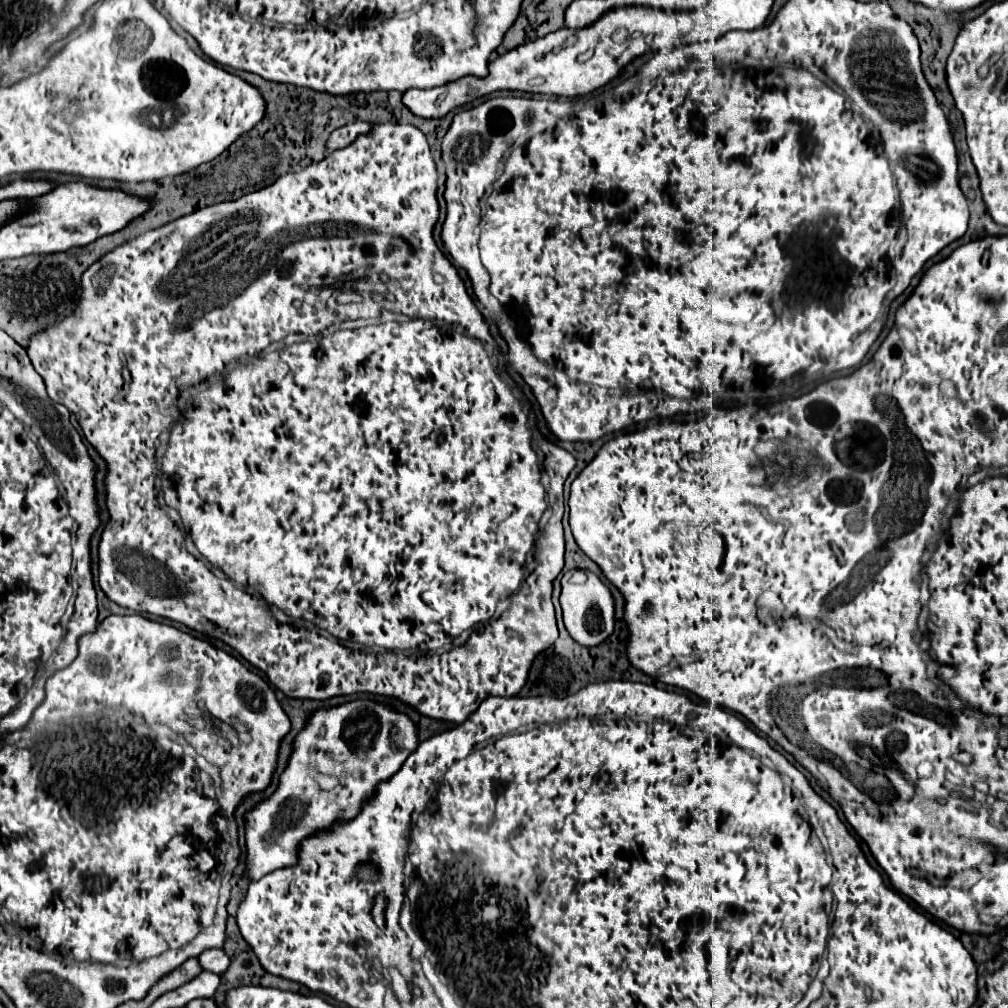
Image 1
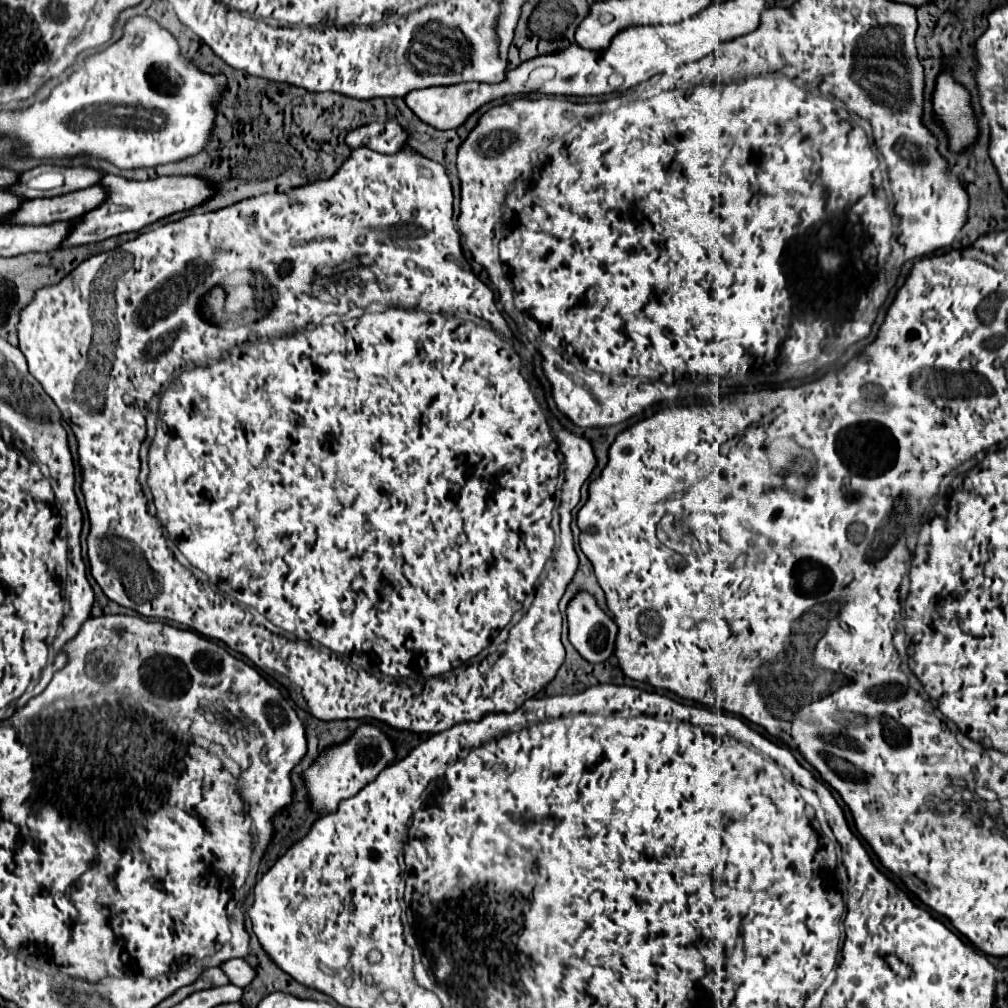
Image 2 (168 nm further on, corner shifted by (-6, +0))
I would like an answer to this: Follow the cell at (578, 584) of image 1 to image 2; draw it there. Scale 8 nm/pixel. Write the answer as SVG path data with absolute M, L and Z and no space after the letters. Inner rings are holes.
M579 590L571 598L567 606L567 620L569 642L585 660L605 662L611 656L615 648L617 624L599 608L597 598L591 592Z

